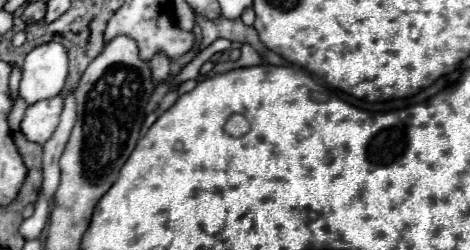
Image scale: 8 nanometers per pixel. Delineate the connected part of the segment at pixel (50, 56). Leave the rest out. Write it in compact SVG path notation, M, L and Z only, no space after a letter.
M60 42L34 48L22 66L20 96L26 104L60 94L68 76L68 52Z

